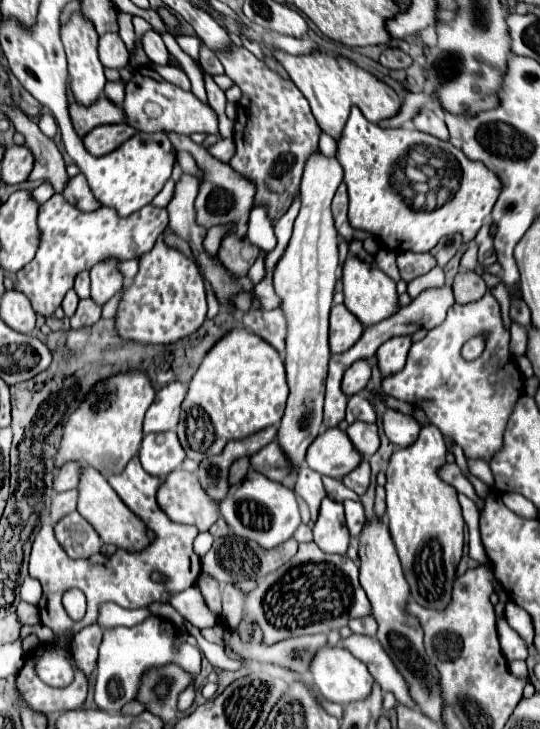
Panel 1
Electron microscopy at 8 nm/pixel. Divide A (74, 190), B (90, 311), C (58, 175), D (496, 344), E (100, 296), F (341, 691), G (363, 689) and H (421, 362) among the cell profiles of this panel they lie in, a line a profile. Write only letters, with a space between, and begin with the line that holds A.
A
B
C
D H
E
F G

